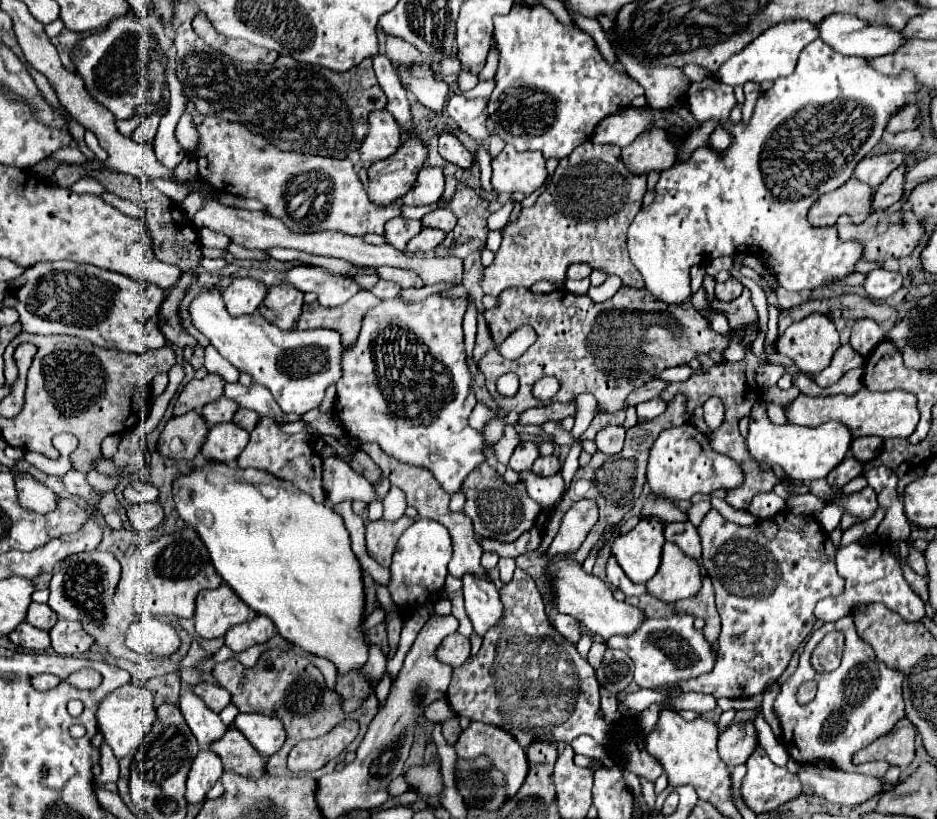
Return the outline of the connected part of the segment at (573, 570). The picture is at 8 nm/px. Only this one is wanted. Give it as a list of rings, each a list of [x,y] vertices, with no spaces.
[[[568,559],[558,561],[558,563],[550,565],[548,571],[554,577],[554,593],[556,593],[554,607],[556,607],[556,611],[576,617],[582,625],[588,627],[588,631],[600,635],[604,641],[608,641],[614,635],[624,635],[624,637],[632,635],[640,627],[640,623],[646,619],[646,615],[640,613],[640,609],[636,609],[624,601],[616,601],[604,581],[600,581],[594,575],[584,573],[582,565],[574,563],[574,561],[568,561]]]

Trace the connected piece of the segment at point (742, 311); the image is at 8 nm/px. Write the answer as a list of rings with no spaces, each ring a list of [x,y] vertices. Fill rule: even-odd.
[[[744,288],[742,295],[738,299],[734,299],[732,303],[726,303],[726,305],[714,305],[716,309],[724,311],[728,321],[730,321],[730,327],[740,327],[740,325],[748,325],[752,321],[758,319],[758,313],[750,301],[750,289]]]

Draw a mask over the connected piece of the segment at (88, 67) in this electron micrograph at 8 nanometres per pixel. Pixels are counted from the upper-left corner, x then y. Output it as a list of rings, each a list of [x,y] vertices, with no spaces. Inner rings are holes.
[[[148,11],[144,19],[126,13],[110,21],[102,33],[80,39],[70,53],[70,59],[76,65],[76,73],[80,73],[88,95],[112,111],[116,119],[130,119],[140,105],[156,105],[162,101],[172,43],[174,39],[166,33],[162,17],[154,11]]]

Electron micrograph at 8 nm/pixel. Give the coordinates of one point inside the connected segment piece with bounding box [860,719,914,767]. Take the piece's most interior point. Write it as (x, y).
(897, 748)

